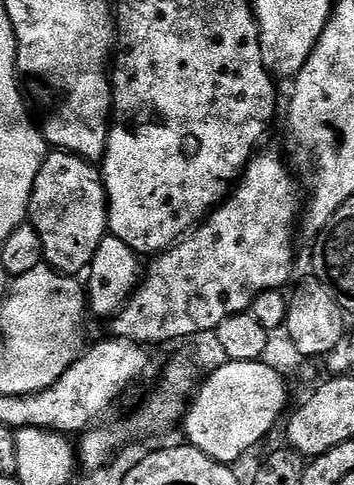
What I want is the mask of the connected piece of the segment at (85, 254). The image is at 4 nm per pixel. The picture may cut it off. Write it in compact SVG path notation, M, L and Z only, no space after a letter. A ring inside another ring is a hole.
M64 150L46 153L39 176L35 176L28 221L39 232L39 240L43 240L44 261L54 270L70 276L80 275L80 270L81 273L88 271L93 257L100 251L102 242L106 241L109 228L109 204L105 200L105 183L101 180L98 167L79 156L66 154Z

